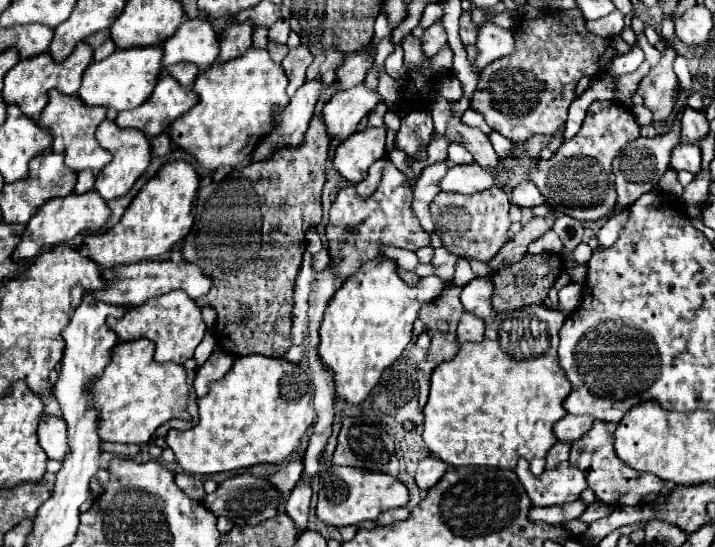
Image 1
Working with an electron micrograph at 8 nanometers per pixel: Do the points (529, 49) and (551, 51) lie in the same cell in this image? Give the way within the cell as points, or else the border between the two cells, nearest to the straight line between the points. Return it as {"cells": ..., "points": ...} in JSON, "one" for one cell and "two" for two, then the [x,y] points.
{"cells":"one","points":[[541,44]]}

